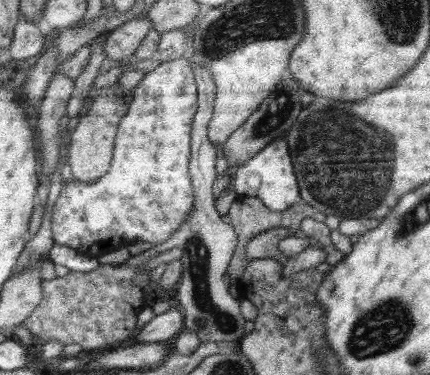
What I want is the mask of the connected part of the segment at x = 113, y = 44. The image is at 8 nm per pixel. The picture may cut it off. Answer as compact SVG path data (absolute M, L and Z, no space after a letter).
M150 17L145 19L134 19L130 22L120 25L115 31L107 34L104 43L104 53L107 56L106 69L110 65L118 65L118 61L123 61L135 54L146 34L152 29Z

